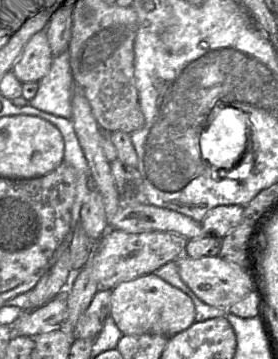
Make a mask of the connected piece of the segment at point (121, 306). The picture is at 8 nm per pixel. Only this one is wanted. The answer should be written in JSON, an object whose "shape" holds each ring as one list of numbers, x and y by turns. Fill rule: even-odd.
{"shape":[[155,273,116,285,111,290,110,315,123,335,157,334,170,338,196,322,196,310,192,299]]}

